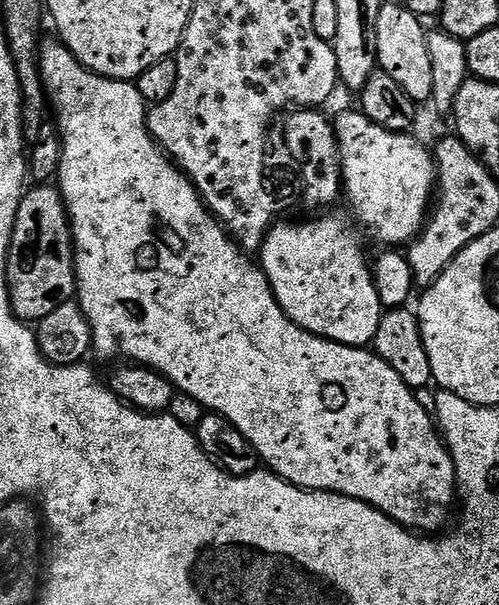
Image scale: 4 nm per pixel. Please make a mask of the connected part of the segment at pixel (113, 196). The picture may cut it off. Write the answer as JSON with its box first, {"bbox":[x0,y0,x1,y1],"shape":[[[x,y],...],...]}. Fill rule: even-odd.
{"bbox":[40,39,458,534],"shape":[[[47,39],[40,45],[40,72],[52,115],[57,115],[55,127],[61,138],[61,165],[55,177],[56,187],[65,200],[65,210],[69,213],[69,226],[73,229],[73,246],[77,261],[77,295],[83,314],[93,331],[93,352],[105,360],[116,362],[136,362],[146,368],[154,368],[160,376],[173,383],[178,393],[191,396],[210,413],[222,416],[237,427],[239,434],[251,442],[266,469],[277,473],[283,480],[297,488],[308,488],[310,492],[338,492],[347,498],[367,502],[387,514],[396,524],[416,530],[421,534],[437,534],[449,520],[449,511],[458,499],[457,471],[453,456],[445,447],[445,441],[435,423],[434,417],[416,400],[414,389],[409,388],[383,362],[376,351],[352,348],[334,340],[313,336],[279,306],[269,285],[269,279],[258,261],[246,252],[228,232],[224,224],[209,211],[196,186],[192,184],[157,145],[157,139],[149,133],[147,105],[139,94],[136,83],[127,80],[112,80],[84,68],[67,50],[60,39]]]}

